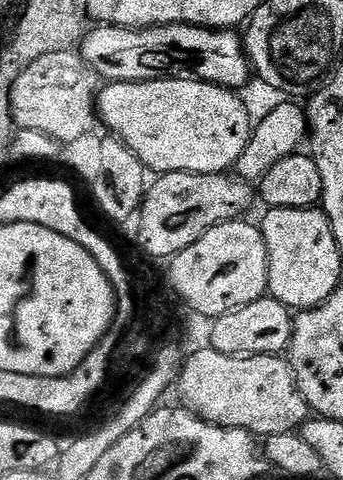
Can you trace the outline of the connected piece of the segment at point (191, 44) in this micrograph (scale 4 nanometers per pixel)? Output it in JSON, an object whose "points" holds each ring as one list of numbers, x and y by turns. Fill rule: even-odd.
{"points":[[98,24,83,37,80,53,99,79,107,83,196,78,199,82,211,82,237,91,238,86,252,78,243,35,233,29,209,30,203,26,175,24,149,26,147,30,129,30,123,26]]}

